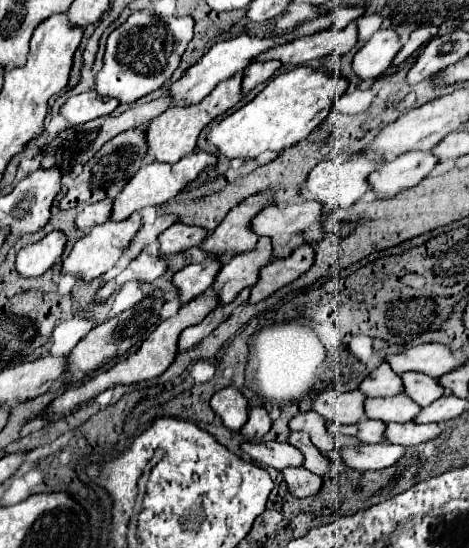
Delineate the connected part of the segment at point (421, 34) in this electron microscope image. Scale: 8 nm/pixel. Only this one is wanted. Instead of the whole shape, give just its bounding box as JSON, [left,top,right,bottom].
[392,25,436,67]

